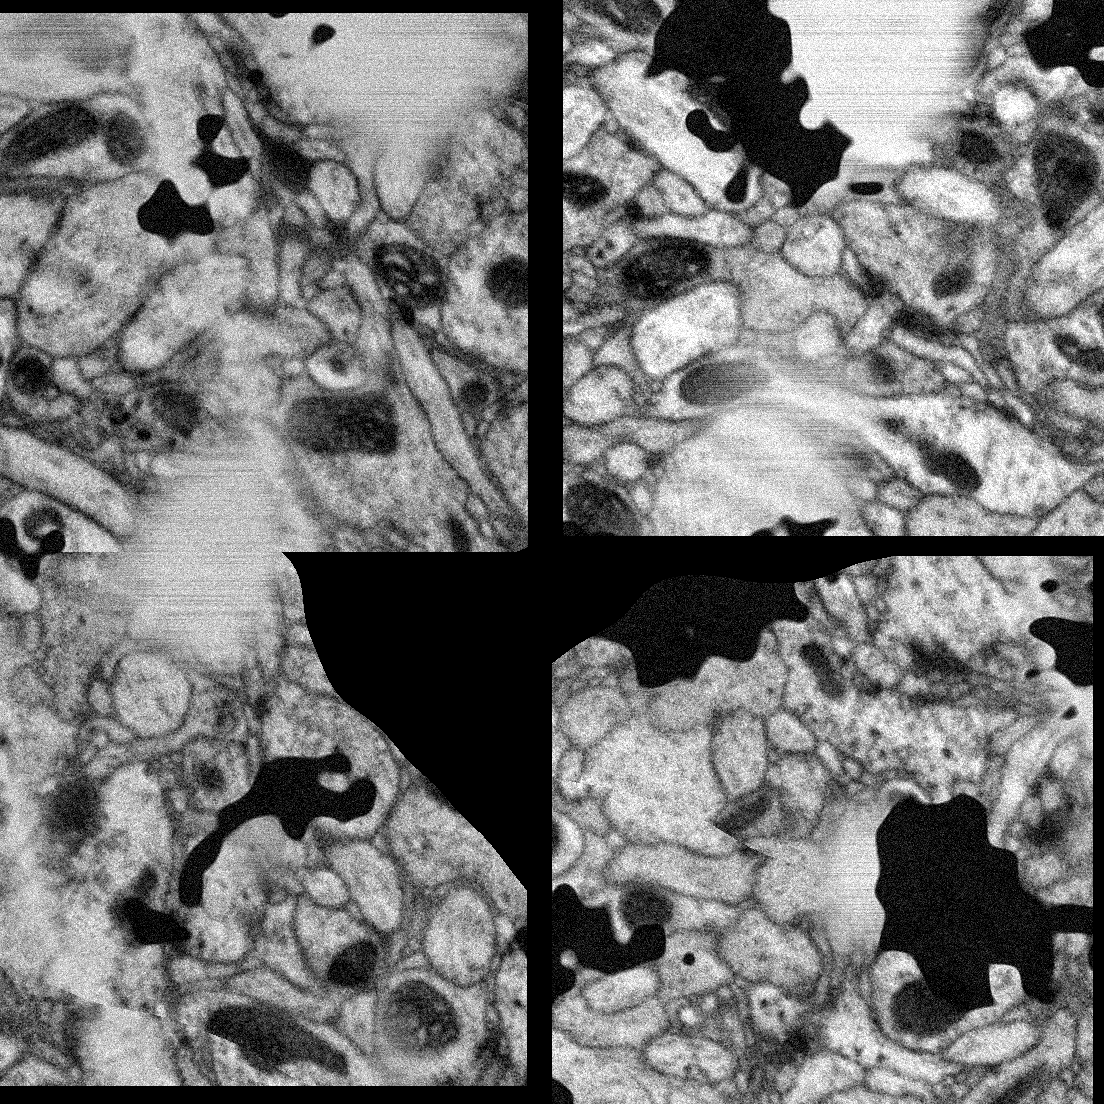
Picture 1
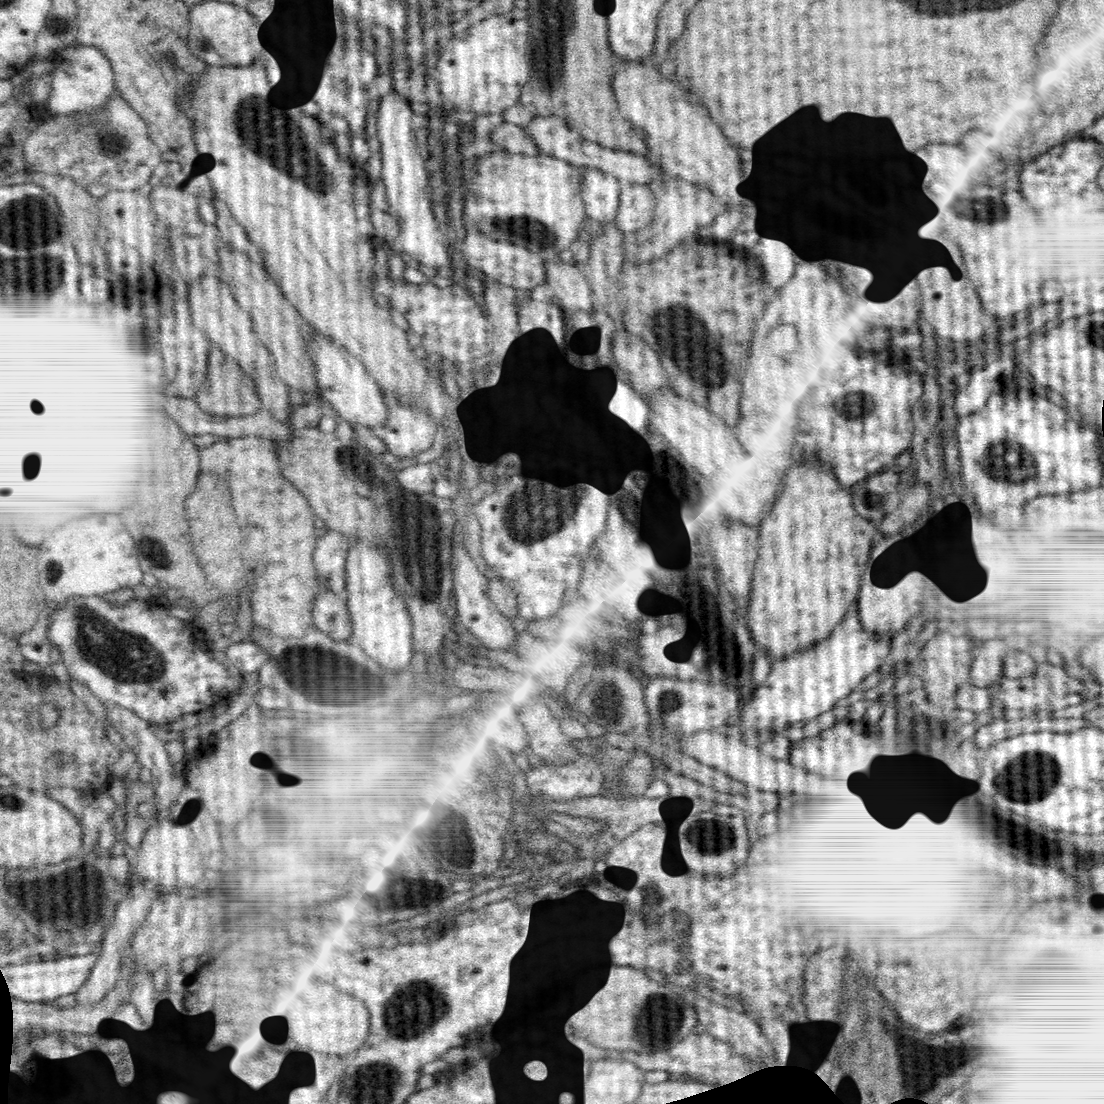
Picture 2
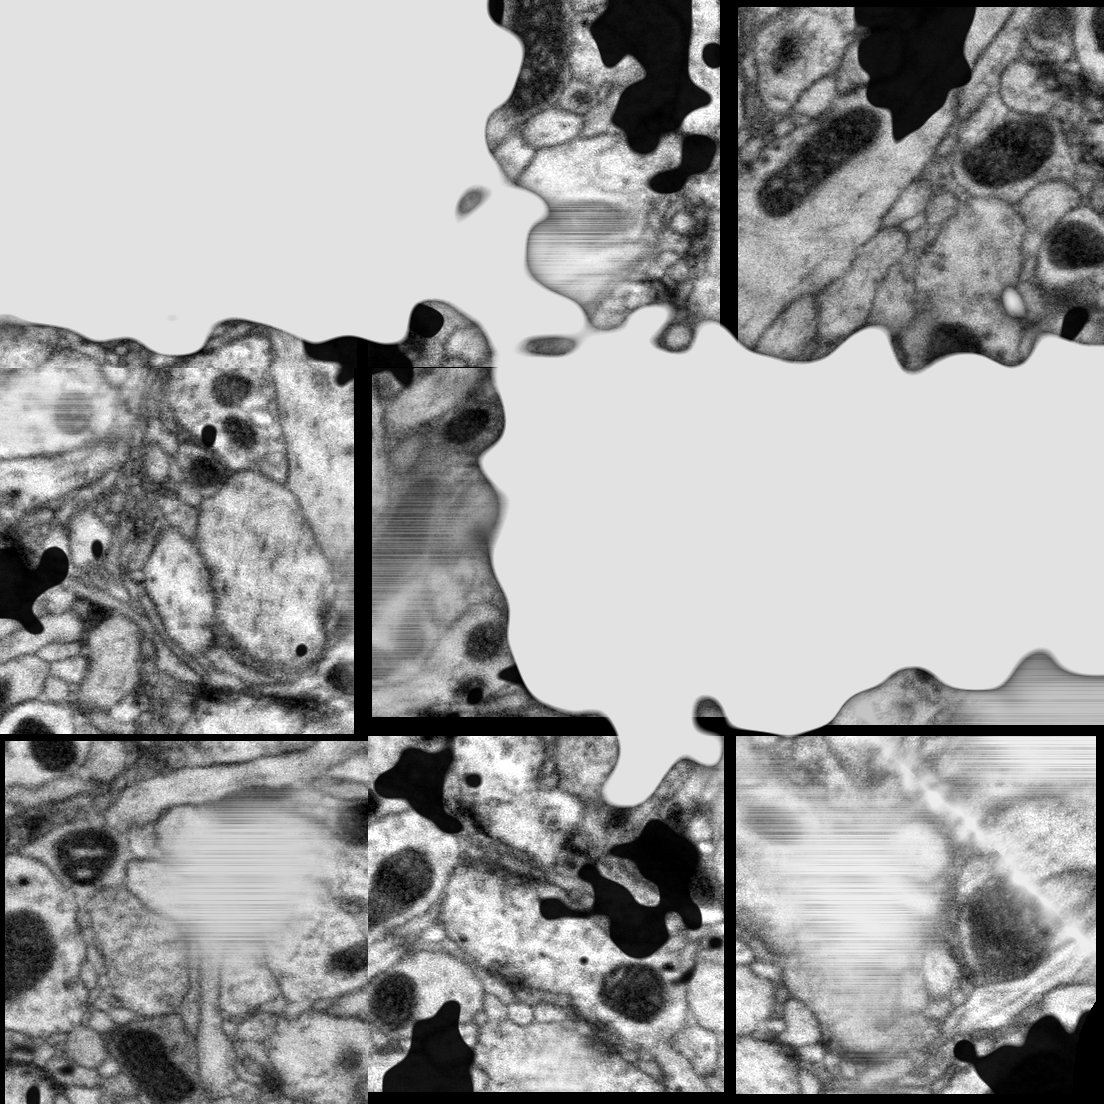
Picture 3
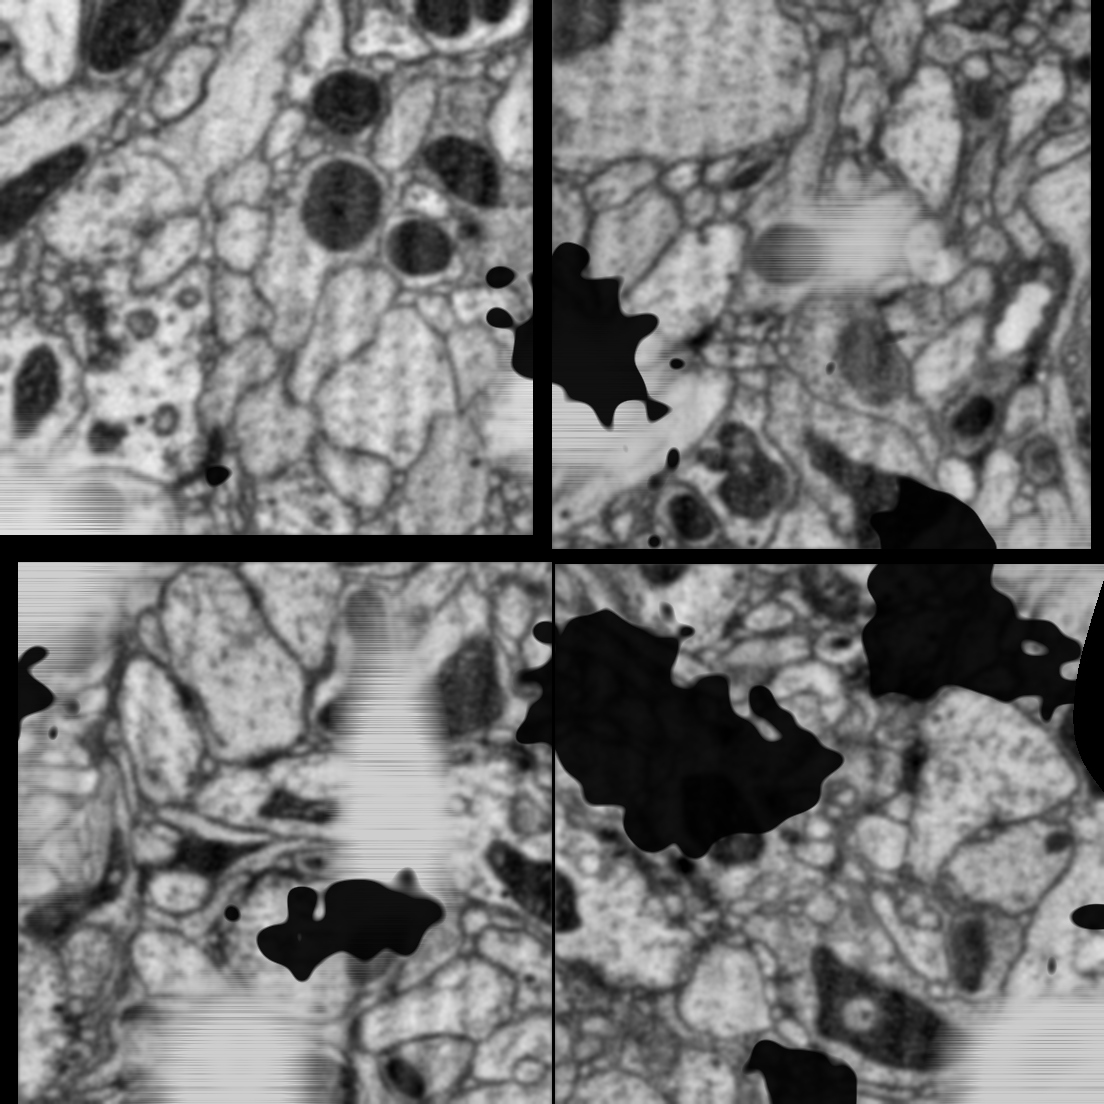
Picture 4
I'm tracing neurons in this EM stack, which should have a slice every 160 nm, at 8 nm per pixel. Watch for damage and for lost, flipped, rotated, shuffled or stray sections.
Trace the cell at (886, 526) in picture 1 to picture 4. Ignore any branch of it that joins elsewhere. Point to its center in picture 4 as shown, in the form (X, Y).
(687, 175)

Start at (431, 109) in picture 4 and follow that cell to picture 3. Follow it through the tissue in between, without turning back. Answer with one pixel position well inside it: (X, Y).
(1041, 209)

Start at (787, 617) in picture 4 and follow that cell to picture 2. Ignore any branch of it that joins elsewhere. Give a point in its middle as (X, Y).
(330, 617)

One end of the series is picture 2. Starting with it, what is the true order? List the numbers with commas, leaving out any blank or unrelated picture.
2, 3, 1, 4

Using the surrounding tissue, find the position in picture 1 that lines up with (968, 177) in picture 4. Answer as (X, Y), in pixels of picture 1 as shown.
(729, 248)

